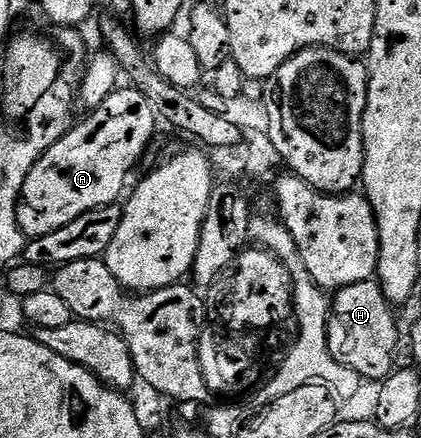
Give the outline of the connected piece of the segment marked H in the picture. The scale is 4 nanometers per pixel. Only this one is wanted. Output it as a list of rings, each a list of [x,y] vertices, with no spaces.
[[[379,281],[350,284],[335,291],[328,315],[328,347],[330,356],[334,356],[338,364],[358,372],[361,379],[383,380],[397,365],[396,349],[399,346],[402,346],[402,326],[393,303],[384,295]]]

